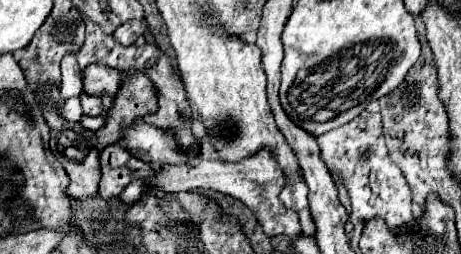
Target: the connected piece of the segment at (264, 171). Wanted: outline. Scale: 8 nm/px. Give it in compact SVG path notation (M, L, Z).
M263 150L263 154L255 154L255 158L247 158L239 164L219 162L219 160L197 160L193 166L157 166L159 170L159 186L163 186L167 192L179 192L179 190L197 190L197 188L211 188L219 190L223 194L229 194L241 202L245 202L255 214L259 224L263 226L267 236L297 236L301 232L297 212L287 210L279 202L279 190L283 188L283 174L279 166L275 166L275 160L271 158L271 150Z

